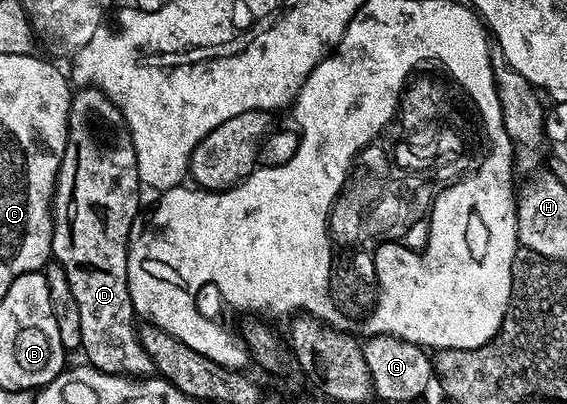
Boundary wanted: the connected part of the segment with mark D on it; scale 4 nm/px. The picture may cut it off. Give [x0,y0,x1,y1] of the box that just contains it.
[53,85,155,378]

